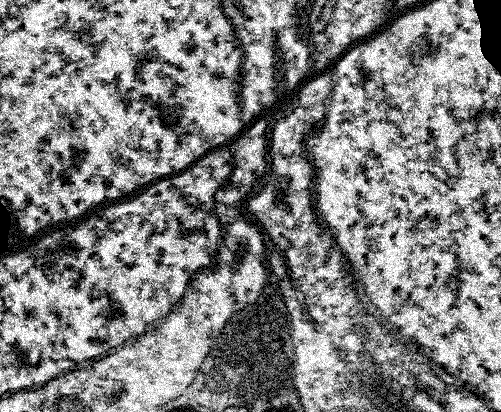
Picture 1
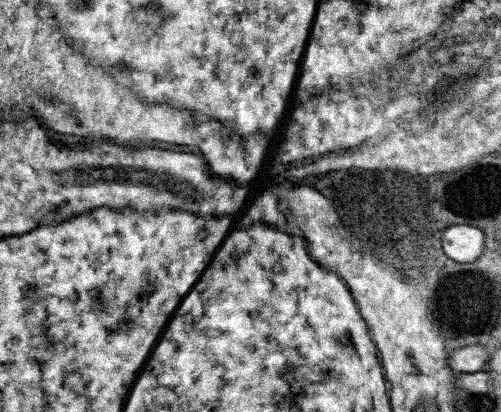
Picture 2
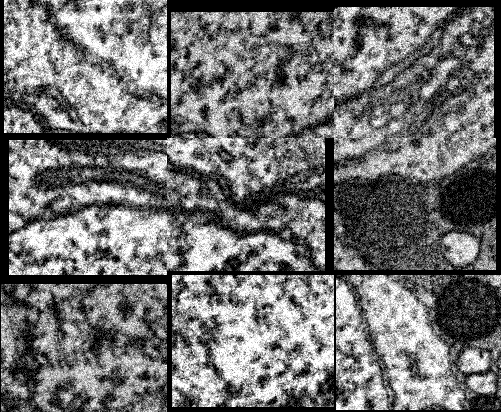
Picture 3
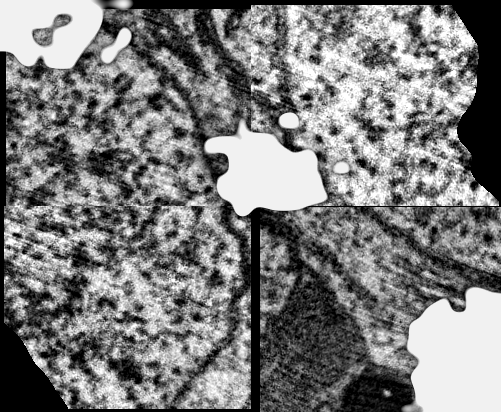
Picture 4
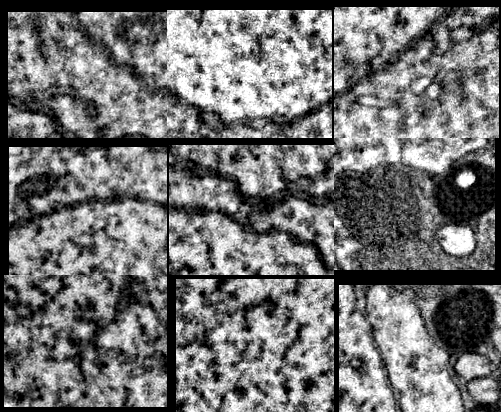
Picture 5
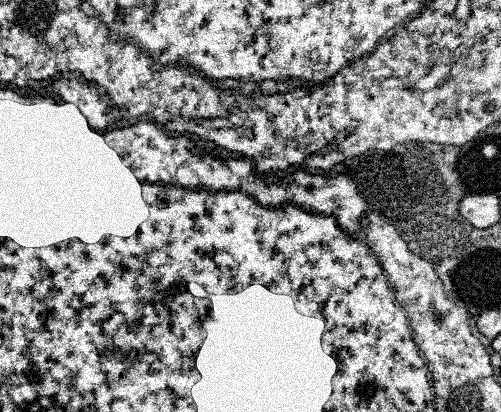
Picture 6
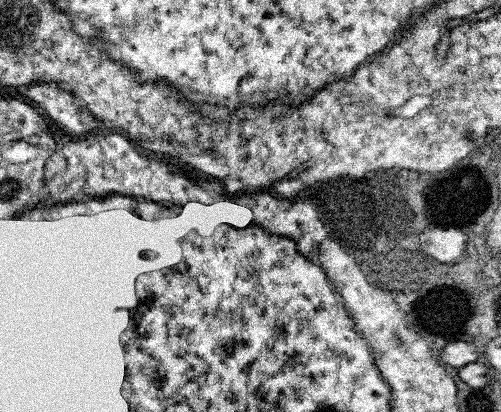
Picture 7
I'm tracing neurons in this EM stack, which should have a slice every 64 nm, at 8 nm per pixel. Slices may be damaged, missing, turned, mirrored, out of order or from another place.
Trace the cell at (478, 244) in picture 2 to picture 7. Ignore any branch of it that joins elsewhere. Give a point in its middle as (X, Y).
(446, 245)

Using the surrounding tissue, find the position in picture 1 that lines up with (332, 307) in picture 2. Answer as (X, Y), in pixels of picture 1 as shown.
(147, 291)

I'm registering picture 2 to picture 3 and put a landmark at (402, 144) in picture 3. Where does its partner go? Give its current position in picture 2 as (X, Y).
(402, 136)

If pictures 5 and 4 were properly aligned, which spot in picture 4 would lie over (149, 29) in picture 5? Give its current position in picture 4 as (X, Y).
(331, 19)

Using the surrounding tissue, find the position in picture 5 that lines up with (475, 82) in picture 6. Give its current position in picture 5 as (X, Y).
(460, 120)

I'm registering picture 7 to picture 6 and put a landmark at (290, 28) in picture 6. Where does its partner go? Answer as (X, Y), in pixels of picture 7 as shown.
(268, 50)

